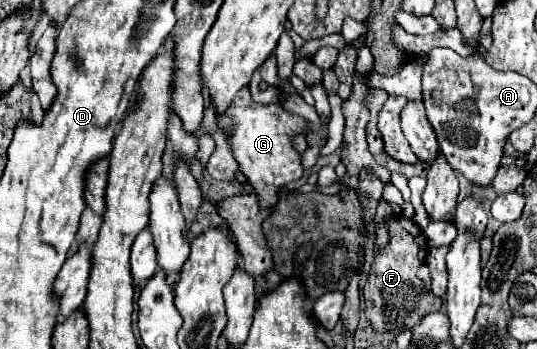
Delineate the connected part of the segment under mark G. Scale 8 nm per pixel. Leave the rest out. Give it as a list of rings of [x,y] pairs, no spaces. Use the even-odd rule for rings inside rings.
[[[243,88],[237,98],[231,102],[225,114],[219,116],[217,126],[223,130],[225,126],[233,126],[233,134],[229,136],[233,156],[239,164],[239,170],[247,176],[249,184],[253,186],[259,208],[261,210],[273,210],[277,204],[277,194],[279,190],[303,176],[303,166],[301,166],[301,156],[295,152],[291,138],[293,134],[301,132],[305,128],[307,120],[299,118],[295,114],[285,112],[279,104],[255,104],[251,100],[249,88]]]

